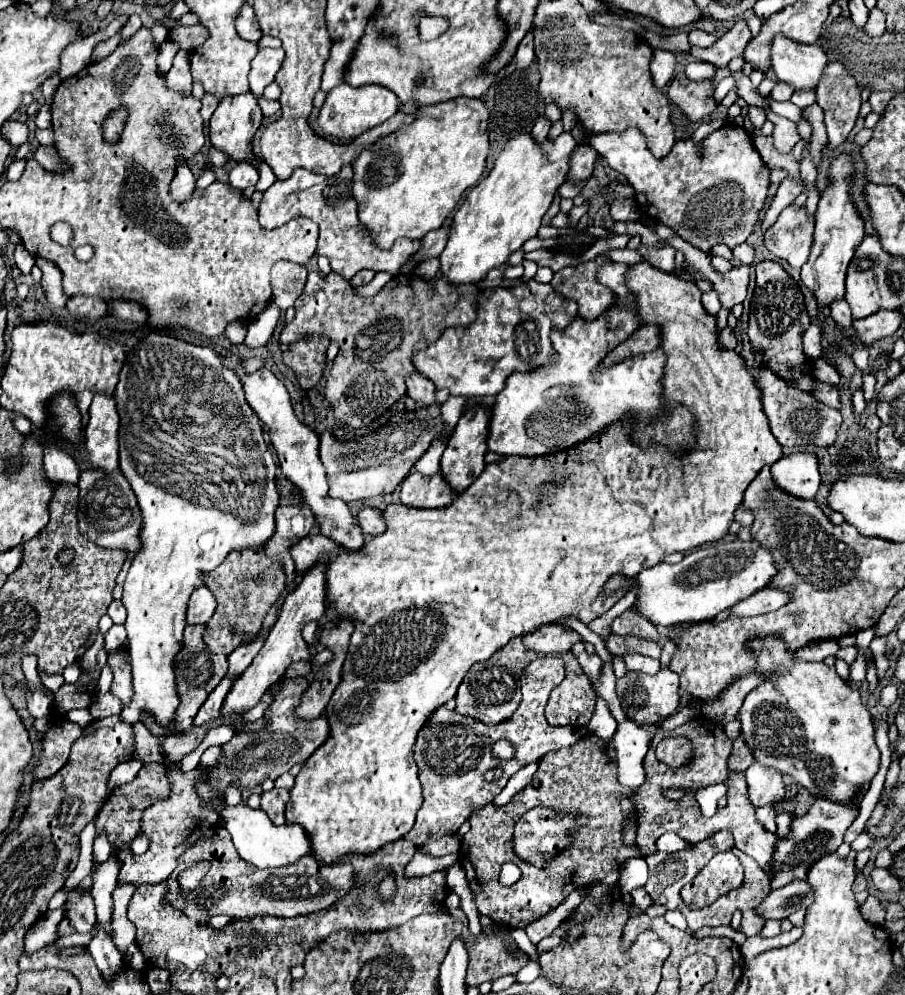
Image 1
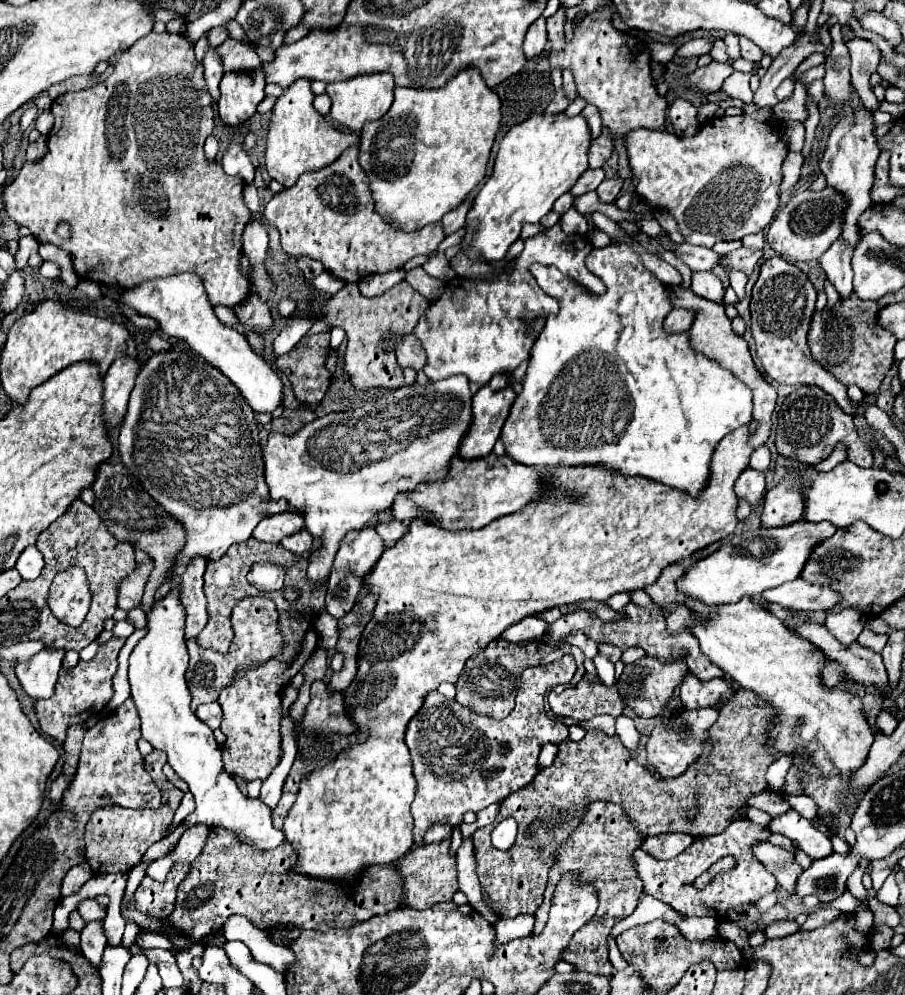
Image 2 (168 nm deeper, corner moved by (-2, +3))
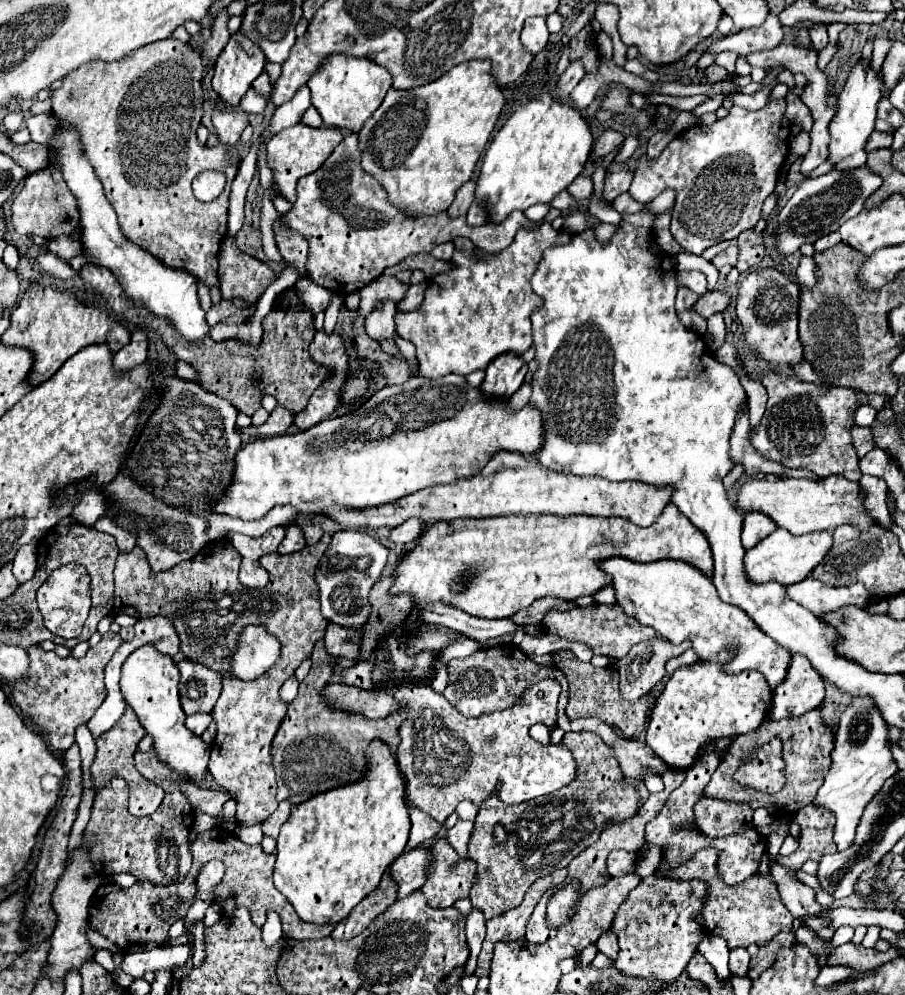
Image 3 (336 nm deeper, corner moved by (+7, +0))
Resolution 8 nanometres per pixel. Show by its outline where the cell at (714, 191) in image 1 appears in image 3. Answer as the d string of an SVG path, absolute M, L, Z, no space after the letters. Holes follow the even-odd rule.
M768 98L766 106L760 110L744 110L740 106L732 106L730 114L722 120L716 120L710 126L694 124L692 128L680 132L660 154L658 160L648 160L640 156L636 160L634 180L630 184L630 196L638 202L652 202L666 188L676 190L676 204L672 212L670 232L674 240L682 246L682 250L692 254L702 254L706 248L722 242L738 238L740 232L754 228L762 218L760 208L762 202L774 192L778 182L780 168L788 154L788 134L790 120L786 118L786 98L772 100Z

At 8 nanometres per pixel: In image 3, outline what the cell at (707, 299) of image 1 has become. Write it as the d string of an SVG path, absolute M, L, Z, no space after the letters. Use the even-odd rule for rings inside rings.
M678 272L678 284L690 288L696 294L706 292L706 276L702 272Z

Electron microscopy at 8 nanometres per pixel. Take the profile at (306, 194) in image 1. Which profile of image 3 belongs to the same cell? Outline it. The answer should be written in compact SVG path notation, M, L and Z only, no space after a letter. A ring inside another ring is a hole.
M348 134L322 168L298 182L298 200L292 212L284 214L284 224L300 232L310 244L307 277L336 294L352 294L364 288L384 268L396 266L408 254L428 254L438 244L472 234L464 216L450 218L448 212L442 212L438 216L412 218L402 212L388 202L380 182L362 170L360 156L358 134Z

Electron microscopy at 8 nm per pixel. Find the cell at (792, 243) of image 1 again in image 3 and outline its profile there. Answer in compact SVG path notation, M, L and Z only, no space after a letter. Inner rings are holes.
M868 166L846 170L846 174L832 170L818 178L806 178L786 206L778 212L778 250L782 254L792 254L804 242L814 244L822 234L838 230L848 218L856 216L864 208L866 198L870 198L870 194L874 194L880 186L882 178Z

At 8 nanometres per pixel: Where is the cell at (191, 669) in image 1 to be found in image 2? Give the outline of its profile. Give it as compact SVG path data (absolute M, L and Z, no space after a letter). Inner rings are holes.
M187 639L189 649L189 667L187 667L187 687L191 691L191 709L195 711L201 703L217 701L219 691L229 685L233 673L241 665L249 665L251 661L269 659L263 655L219 655L217 651L203 649L197 639Z

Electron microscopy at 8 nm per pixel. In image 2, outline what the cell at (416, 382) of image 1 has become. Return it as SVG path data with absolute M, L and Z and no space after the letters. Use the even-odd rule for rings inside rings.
M407 335L403 339L403 343L397 347L397 361L401 367L411 367L417 373L425 369L427 357L425 357L425 351L415 335Z

